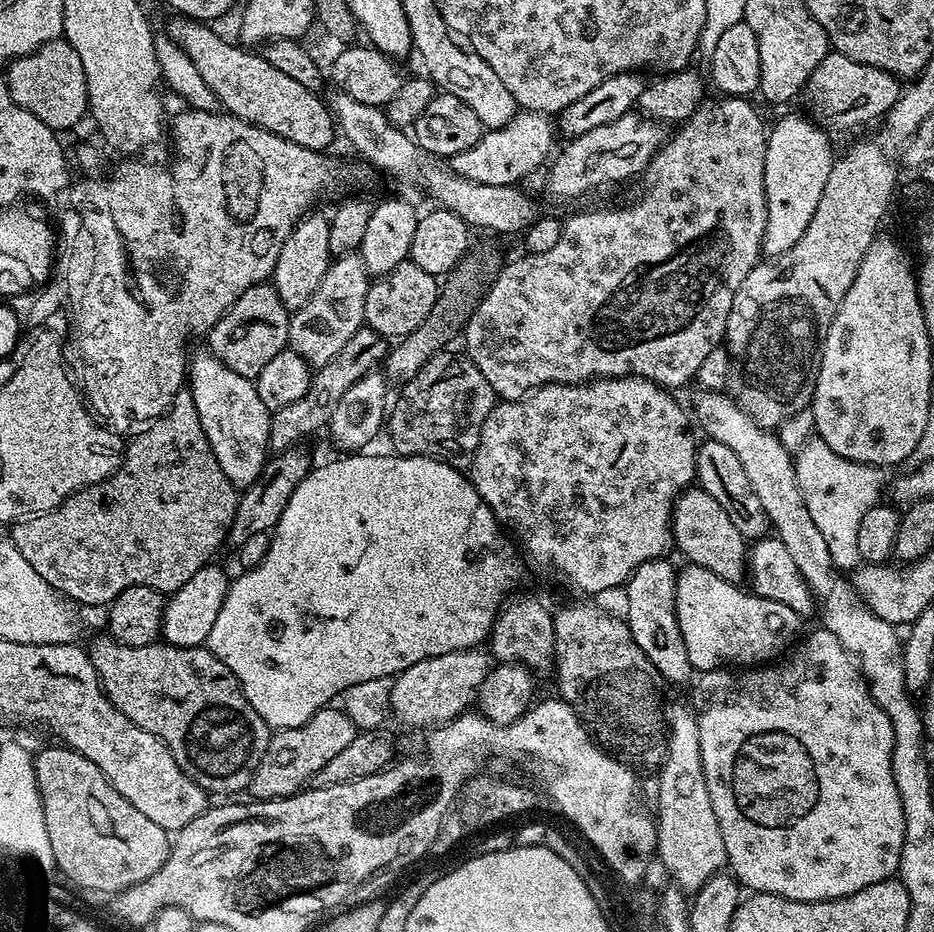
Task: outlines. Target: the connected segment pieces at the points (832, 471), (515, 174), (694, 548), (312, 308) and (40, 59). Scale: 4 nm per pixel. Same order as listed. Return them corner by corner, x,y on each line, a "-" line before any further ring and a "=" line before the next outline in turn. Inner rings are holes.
819,438
808,439
794,453
794,463
796,481
804,496
806,510
810,510
814,526
818,526
822,538
826,540
833,562
841,570
855,569
861,563
858,554
858,526
862,523
862,514
881,503
880,491
883,488
885,491
890,476
884,473
887,471
883,467
859,464
834,454
834,450
830,450
830,446
826,446
826,442
=
517,111
516,116
506,126
485,131
478,146
470,146
470,150
451,157
450,167
459,176
464,176
475,184
519,185
524,176
530,174
530,170
541,167
553,151
552,128
554,132
554,124
553,121
551,124
548,120
551,119
547,115
538,112
-
548,151
550,151
549,156
=
689,486
672,503
672,543
675,551
685,556
688,564
697,564
718,578
739,585
746,576
746,557
750,551
744,536
738,534
734,522
726,515
726,510
718,506
715,498
710,498
706,490
=
359,253
335,257
310,301
295,309
289,317
288,348
315,369
330,362
346,346
347,339
365,325
365,298
369,283
370,277
=
63,38
46,42
38,50
19,56
7,65
6,71
6,83
16,105
30,110
34,118
46,122
46,126
54,130
74,127
89,111
82,58
78,58
78,50

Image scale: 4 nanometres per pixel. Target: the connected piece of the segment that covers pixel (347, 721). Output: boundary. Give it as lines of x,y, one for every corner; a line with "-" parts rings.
325,706
317,710
314,715
312,715
309,720
306,722
302,722
302,726
294,726
293,728
281,728
279,730
273,731
272,740
268,743
268,749
266,750
266,754
262,758
262,762
258,762
258,770
254,770
254,774
252,775
252,780
248,784
246,792
252,800
281,800
283,796
294,796
297,792
301,791
311,781
311,778
314,774
318,774
318,770
322,770
322,766
326,766
326,762
330,762
335,758
337,754
339,754
345,746
350,746
350,742
354,737
356,737
358,729
355,724
353,724
352,720
348,715
343,712
339,707
336,706

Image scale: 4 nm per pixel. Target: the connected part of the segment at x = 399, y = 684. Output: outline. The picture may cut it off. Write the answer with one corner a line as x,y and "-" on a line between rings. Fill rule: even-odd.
480,646
459,648
450,654
438,654
434,658
414,662
414,666
392,680
391,715
397,716
404,724
413,724
423,730
447,724
455,716
461,716
473,707
489,667
489,653

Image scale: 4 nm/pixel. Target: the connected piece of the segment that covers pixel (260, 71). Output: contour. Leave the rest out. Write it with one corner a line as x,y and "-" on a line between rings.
172,18
167,31
177,44
181,44
186,54
198,66
202,82
210,86
216,96
217,105
227,115
236,116
268,132
278,134
306,150
323,153
332,144
332,135
338,132
334,117
325,101
317,93
306,90
302,82
282,74
275,66
270,66
255,51
243,47
231,48
225,37
214,34
207,23
187,18

